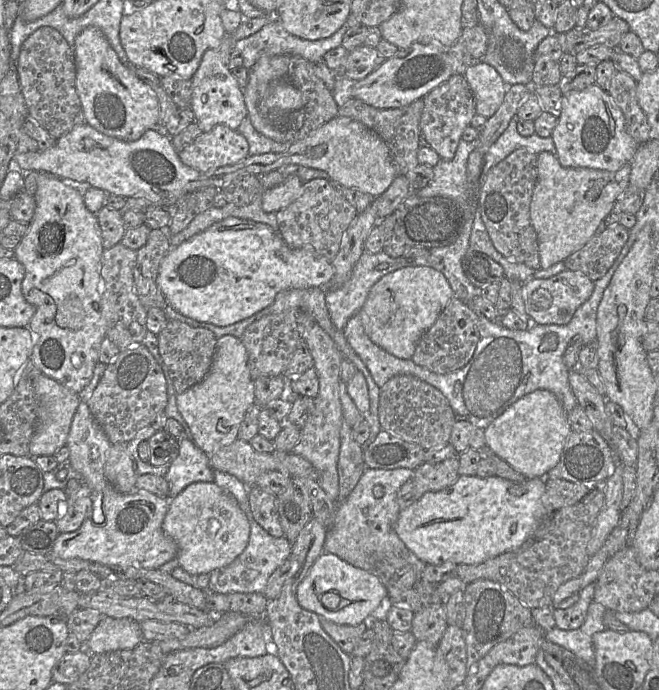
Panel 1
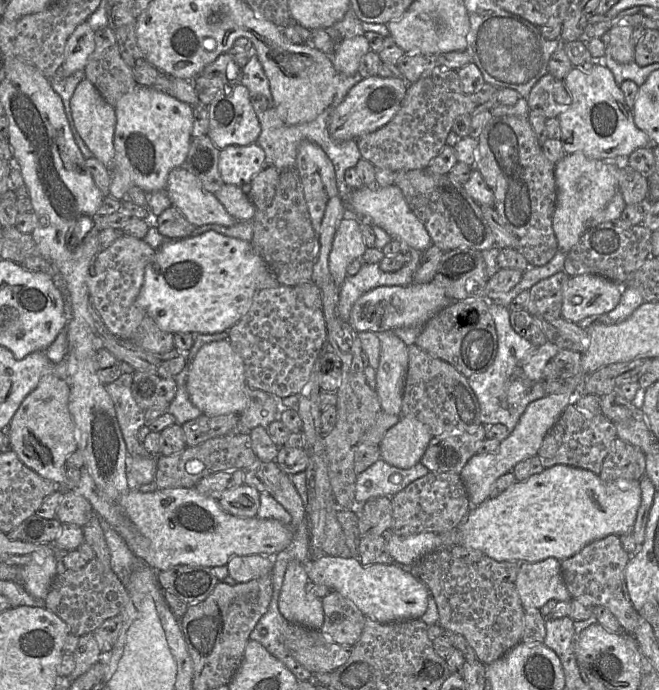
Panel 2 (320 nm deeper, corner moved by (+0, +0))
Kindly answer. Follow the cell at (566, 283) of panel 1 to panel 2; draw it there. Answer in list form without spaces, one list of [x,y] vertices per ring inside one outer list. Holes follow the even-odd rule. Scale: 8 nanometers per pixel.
[[[594,274],[569,277],[562,291],[561,317],[576,324],[593,322],[597,316],[613,310],[619,303],[623,285]]]

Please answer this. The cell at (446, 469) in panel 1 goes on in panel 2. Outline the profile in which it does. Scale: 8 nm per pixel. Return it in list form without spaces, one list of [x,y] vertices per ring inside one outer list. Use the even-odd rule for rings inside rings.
[[[431,472],[411,482],[392,497],[390,533],[408,536],[422,532],[443,533],[455,529],[471,509],[460,474]]]

